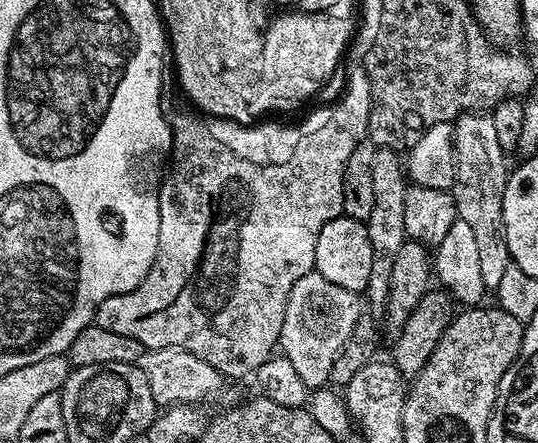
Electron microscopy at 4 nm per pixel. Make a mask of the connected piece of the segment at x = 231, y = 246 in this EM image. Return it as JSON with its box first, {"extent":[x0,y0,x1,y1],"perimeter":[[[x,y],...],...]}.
{"extent":[95,64,371,379],"perimeter":[[[357,64],[349,70],[349,83],[345,86],[345,95],[334,106],[325,106],[317,110],[306,122],[298,126],[257,126],[258,124],[242,124],[231,122],[227,118],[214,118],[192,105],[185,104],[182,110],[168,115],[169,126],[173,129],[173,149],[171,165],[161,179],[159,191],[159,244],[157,255],[147,272],[147,276],[131,292],[116,294],[104,298],[95,311],[95,326],[98,330],[115,332],[118,339],[130,338],[138,342],[145,350],[158,350],[178,346],[181,350],[199,356],[199,360],[207,360],[211,368],[215,368],[226,379],[245,378],[252,375],[274,353],[281,340],[283,316],[287,312],[287,300],[291,296],[291,288],[295,288],[295,280],[303,280],[303,276],[314,273],[315,244],[319,244],[319,232],[323,232],[323,224],[342,217],[343,214],[343,172],[347,168],[347,160],[351,152],[360,142],[366,141],[371,116],[371,84],[364,65]]]}

